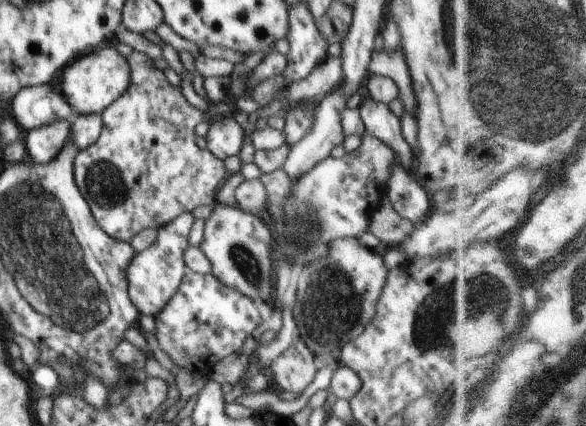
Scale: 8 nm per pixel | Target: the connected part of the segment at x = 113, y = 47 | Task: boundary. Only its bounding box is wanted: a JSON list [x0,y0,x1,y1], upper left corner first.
[60,40,130,115]

